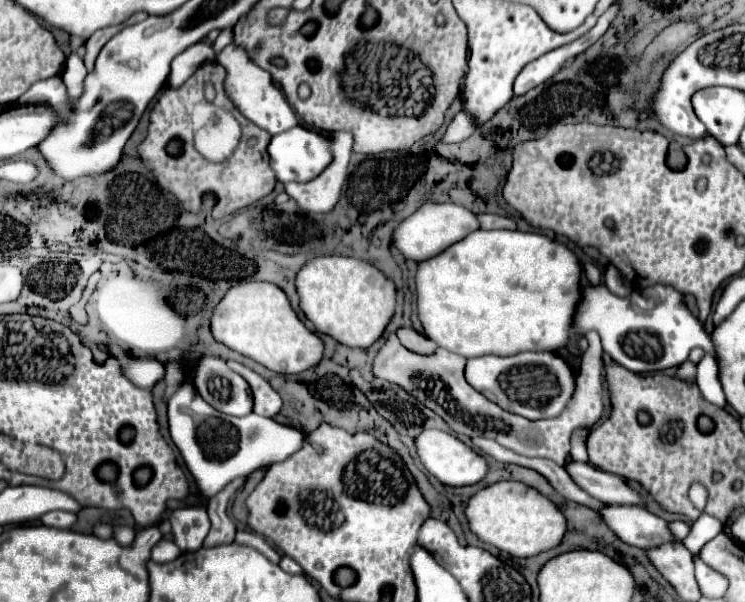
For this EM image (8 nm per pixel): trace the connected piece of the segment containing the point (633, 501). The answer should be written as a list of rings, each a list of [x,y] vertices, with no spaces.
[[[569,462],[565,464],[565,470],[575,480],[577,486],[581,486],[585,492],[589,492],[593,498],[605,502],[605,504],[623,504],[623,506],[639,506],[643,508],[645,502],[641,494],[627,486],[627,482],[615,474],[607,474],[591,464],[581,462]]]

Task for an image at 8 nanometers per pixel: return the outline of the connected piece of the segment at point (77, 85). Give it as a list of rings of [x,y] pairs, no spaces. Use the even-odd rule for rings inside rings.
[[[71,36],[71,54],[67,58],[65,64],[65,86],[67,86],[67,106],[73,106],[79,96],[83,94],[83,80],[87,76],[87,68],[81,60],[81,56],[77,54],[77,48],[85,44],[87,38],[81,36]]]

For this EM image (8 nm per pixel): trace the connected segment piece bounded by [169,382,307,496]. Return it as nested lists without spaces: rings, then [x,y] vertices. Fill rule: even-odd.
[[[183,382],[171,396],[169,432],[203,496],[213,496],[219,488],[223,488],[223,484],[235,480],[237,476],[249,476],[259,468],[283,462],[299,452],[307,442],[307,434],[303,430],[283,426],[273,418],[259,414],[237,418],[215,410],[189,382]]]

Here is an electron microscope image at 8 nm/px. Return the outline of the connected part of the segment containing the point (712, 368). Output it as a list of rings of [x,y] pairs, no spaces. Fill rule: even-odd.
[[[703,356],[699,366],[699,390],[711,404],[725,406],[725,394],[719,382],[719,366],[711,356]]]

